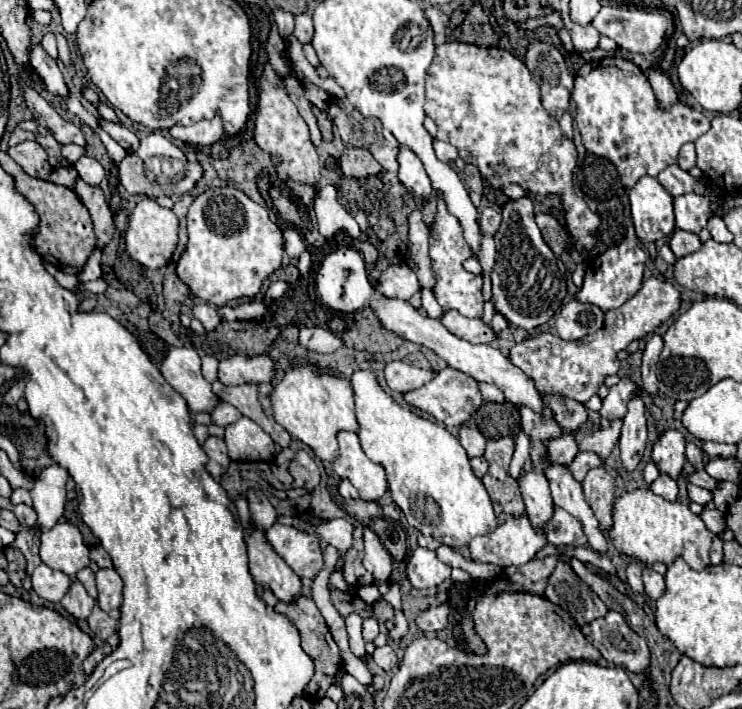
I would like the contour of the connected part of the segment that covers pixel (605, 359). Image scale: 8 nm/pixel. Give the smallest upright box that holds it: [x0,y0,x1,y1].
[508,278,680,402]

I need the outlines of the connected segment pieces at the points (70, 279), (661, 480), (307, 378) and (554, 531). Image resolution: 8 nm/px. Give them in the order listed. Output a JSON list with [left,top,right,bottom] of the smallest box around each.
[[42,260,78,290],[650,474,678,500],[268,358,358,462],[546,506,588,546]]

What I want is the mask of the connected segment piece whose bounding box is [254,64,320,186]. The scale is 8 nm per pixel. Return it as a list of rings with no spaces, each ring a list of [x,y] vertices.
[[[270,64],[264,66],[264,74],[260,78],[258,90],[260,90],[260,100],[258,100],[258,116],[256,116],[256,130],[254,130],[256,144],[262,150],[270,152],[272,156],[282,158],[282,164],[276,168],[276,172],[282,180],[292,178],[296,182],[316,186],[320,180],[320,168],[318,168],[316,148],[308,136],[308,126],[304,124],[302,116],[298,114],[296,104],[290,100],[286,86],[284,86],[284,78],[280,74],[276,74],[276,70]]]

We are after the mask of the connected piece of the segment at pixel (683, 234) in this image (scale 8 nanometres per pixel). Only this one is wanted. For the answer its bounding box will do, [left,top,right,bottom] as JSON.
[668,230,702,258]

